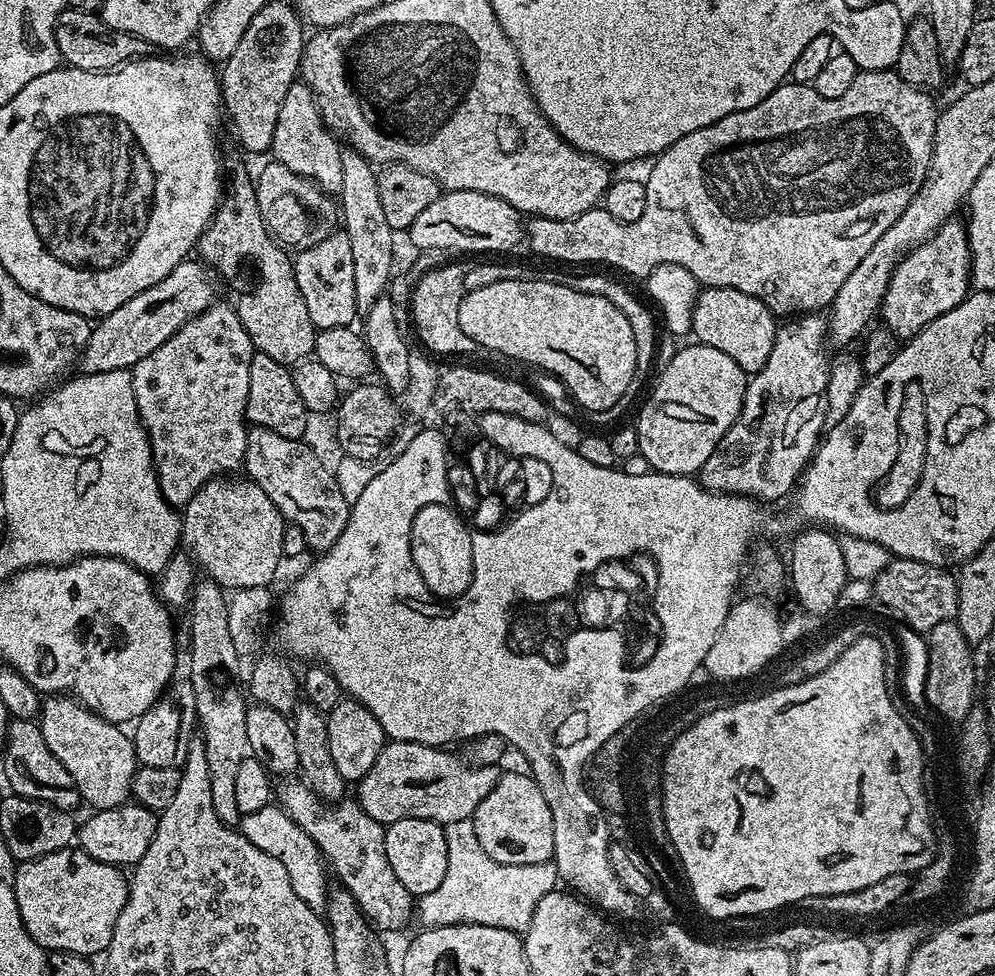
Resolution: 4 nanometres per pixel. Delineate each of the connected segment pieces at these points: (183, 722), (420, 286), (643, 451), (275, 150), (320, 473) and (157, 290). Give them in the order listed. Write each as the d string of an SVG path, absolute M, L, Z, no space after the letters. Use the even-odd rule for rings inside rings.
M177 679L164 689L160 699L152 703L152 708L146 710L146 714L142 714L140 719L135 721L134 728L136 732L131 733L132 745L136 748L136 759L139 763L146 767L172 767L183 768L186 762L186 754L190 742L194 739L194 733L198 728L196 719L196 703L194 702L194 690L191 683L187 679Z
M449 262L439 268L432 268L416 280L416 289L410 295L411 323L414 332L432 352L445 352L452 356L455 352L477 351L477 344L469 338L466 330L458 322L458 308L465 292L482 290L482 286L491 286L494 282L507 280L534 280L535 272L528 264L476 264L464 276L464 268L460 262Z
M691 342L685 348L680 348L668 360L668 365L660 372L648 401L640 408L640 417L634 421L638 434L639 455L651 471L665 472L671 476L695 477L700 467L714 454L718 442L730 430L730 426L738 418L742 410L744 395L748 389L749 373L734 362L722 350L714 350L714 346L706 346L699 342Z
M303 82L292 84L290 90L286 90L286 102L282 102L282 110L278 110L278 126L274 126L270 152L276 155L273 156L275 163L312 180L323 192L336 194L342 186L342 144L339 142L325 128L324 119L320 117L316 99L308 85Z
M249 427L242 468L247 479L254 481L262 490L266 490L270 502L274 502L274 506L283 514L285 521L302 530L308 548L314 550L313 553L327 552L330 546L334 546L334 542L338 542L342 530L346 530L350 505L346 498L342 498L342 490L338 490L336 475L326 472L325 468L321 467L317 455L304 444L303 439L282 438L282 434L274 434L274 430L269 428Z
M185 258L170 270L170 274L166 274L166 278L162 278L162 282L150 286L150 290L142 290L142 294L134 294L134 298L130 298L130 302L122 302L118 310L99 317L82 353L83 371L98 374L135 368L142 358L154 354L154 350L158 350L158 346L169 340L186 321L193 320L212 305L211 279L209 269L199 259Z

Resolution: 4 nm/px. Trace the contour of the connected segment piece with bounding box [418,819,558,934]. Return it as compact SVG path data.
M471 819L458 822L450 822L449 824L444 825L444 833L446 834L446 846L448 847L448 849L446 850L446 878L442 878L442 886L438 886L438 890L434 890L430 894L426 894L425 896L419 897L418 920L421 920L421 925L430 928L441 928L442 926L446 926L447 924L481 924L482 926L494 926L495 928L501 928L502 930L510 930L511 932L518 932L521 934L527 932L528 927L530 926L530 918L534 918L534 908L538 906L538 902L542 902L542 898L546 894L550 894L551 892L557 891L558 877L556 874L556 865L549 862L547 864L527 864L526 866L510 866L506 862L494 862L494 858L490 858L490 854L486 854L486 850L482 850L482 845L478 843L478 834L474 834L474 826L472 825Z

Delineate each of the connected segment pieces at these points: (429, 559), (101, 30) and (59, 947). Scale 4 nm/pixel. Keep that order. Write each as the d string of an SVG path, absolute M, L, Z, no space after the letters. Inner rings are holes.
M423 508L420 520L414 520L410 530L410 554L422 582L437 598L455 598L462 595L474 578L474 546L472 545L473 529L465 524L462 518L444 512L444 508Z
M69 7L58 14L56 41L61 61L69 68L81 68L87 72L115 70L130 60L149 55L150 52L150 45L145 40L106 26L97 13Z
M69 846L42 858L25 860L12 877L18 914L40 947L49 953L66 951L99 957L114 934L114 922L128 901L129 877L119 867L90 858L79 846Z

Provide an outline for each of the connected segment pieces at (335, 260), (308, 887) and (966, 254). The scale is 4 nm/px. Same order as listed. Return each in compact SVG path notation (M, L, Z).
M337 230L330 233L318 246L296 252L292 266L298 290L302 290L302 302L310 313L310 322L318 330L325 328L346 328L358 316L354 294L354 253L347 232Z
M271 803L262 810L243 813L238 828L246 838L250 838L250 842L254 842L254 846L258 846L258 850L266 850L266 854L271 854L278 858L278 862L282 862L298 898L302 898L302 902L306 902L310 910L323 913L327 909L330 883L328 884L326 861L320 847L310 838L310 834L306 834L306 830L302 830L302 826L298 826L298 822L294 822L294 818L287 816L283 808Z
M951 218L945 221L937 229L935 235L929 237L924 244L919 244L906 253L896 264L878 311L879 319L884 319L881 320L883 327L887 328L889 333L895 334L897 337L899 337L898 335L904 336L903 338L914 337L930 322L934 322L942 314L954 310L954 306L958 306L969 296L972 278L972 251L968 245L968 229L961 221L959 224L957 220Z

